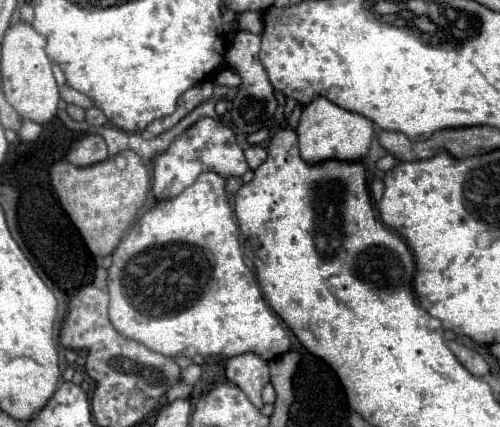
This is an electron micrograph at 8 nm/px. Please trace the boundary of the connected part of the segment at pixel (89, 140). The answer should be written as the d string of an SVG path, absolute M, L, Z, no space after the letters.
M84 135L82 139L78 139L70 153L68 153L68 161L72 165L78 167L86 167L86 165L94 165L100 163L108 157L108 149L106 149L106 141L100 135Z

